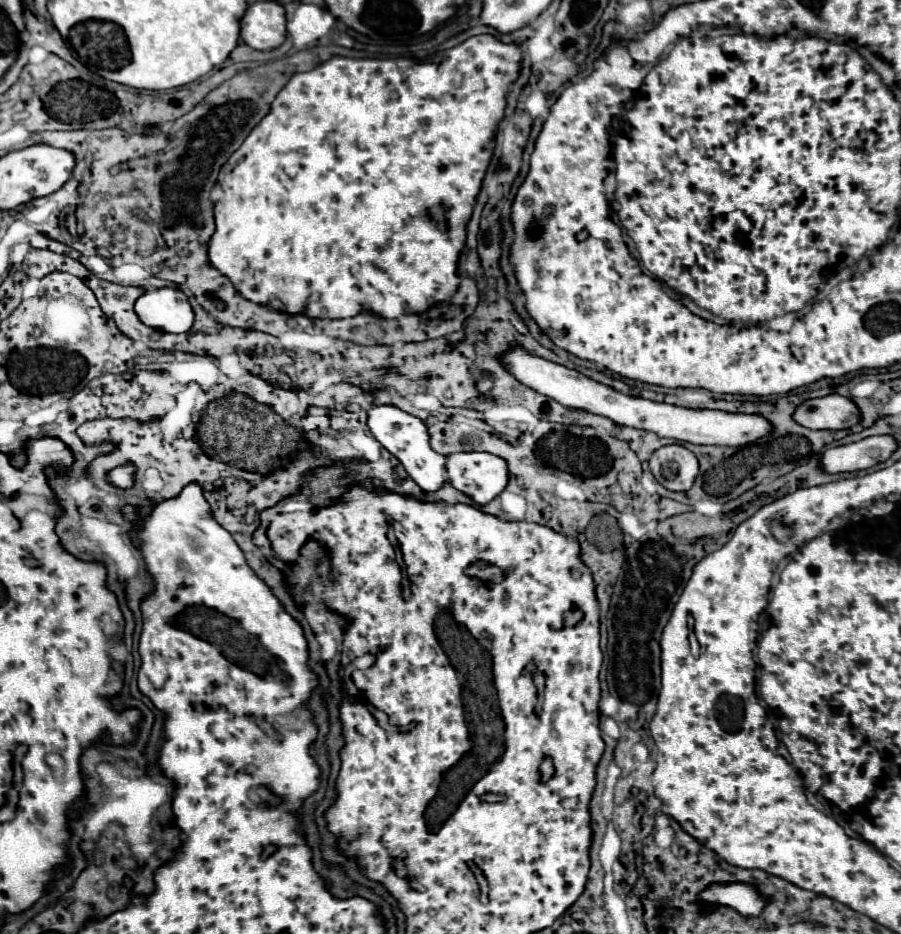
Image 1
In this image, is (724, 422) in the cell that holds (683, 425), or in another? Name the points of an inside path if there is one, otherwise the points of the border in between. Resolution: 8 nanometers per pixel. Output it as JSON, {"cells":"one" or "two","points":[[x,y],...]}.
{"cells":"one","points":[[705,425]]}

